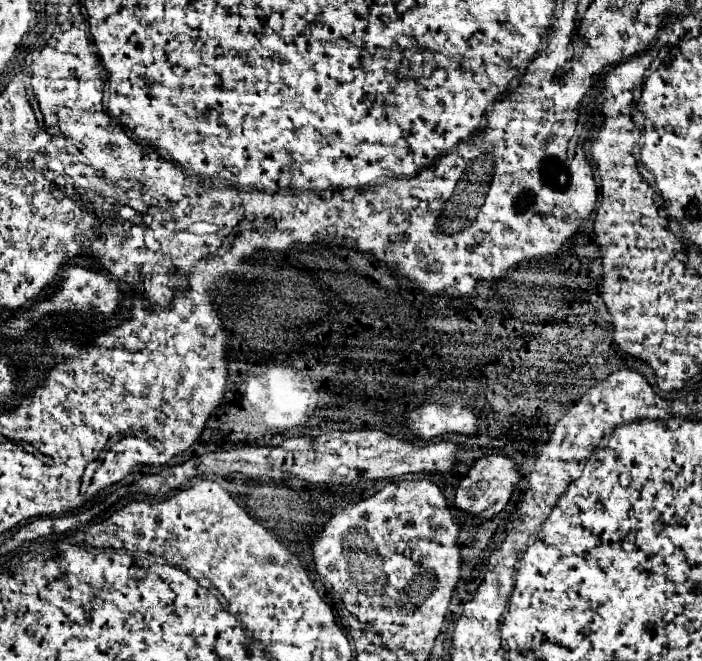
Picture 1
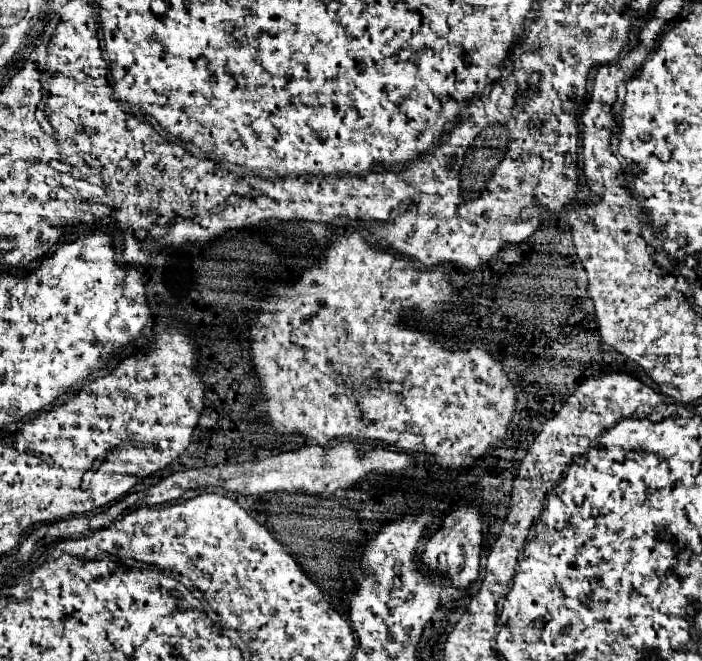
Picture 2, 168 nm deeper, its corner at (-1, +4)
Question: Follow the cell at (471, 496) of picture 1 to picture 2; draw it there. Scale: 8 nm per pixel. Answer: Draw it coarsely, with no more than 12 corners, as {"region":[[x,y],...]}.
{"region":[[451,512],[421,562],[457,590],[479,576],[481,514]]}

